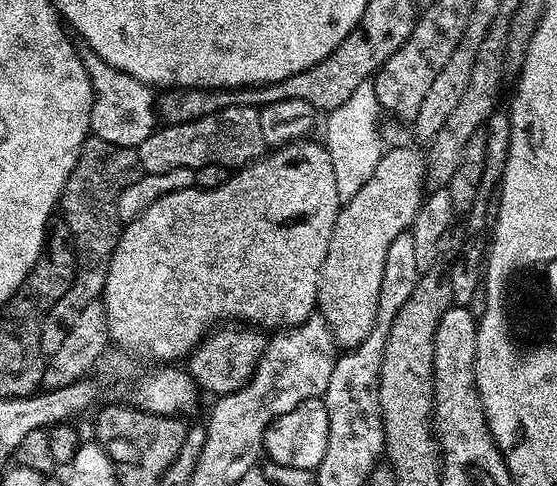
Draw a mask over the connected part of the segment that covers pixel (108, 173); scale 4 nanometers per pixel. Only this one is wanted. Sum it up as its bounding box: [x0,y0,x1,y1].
[42,137,141,356]

